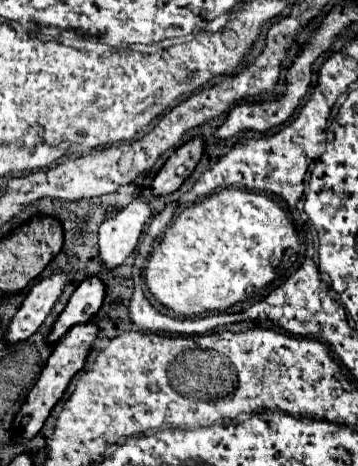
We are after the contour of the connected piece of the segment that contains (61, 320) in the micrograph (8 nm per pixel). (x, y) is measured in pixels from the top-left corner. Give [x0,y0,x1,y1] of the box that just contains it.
[46,278,104,344]

